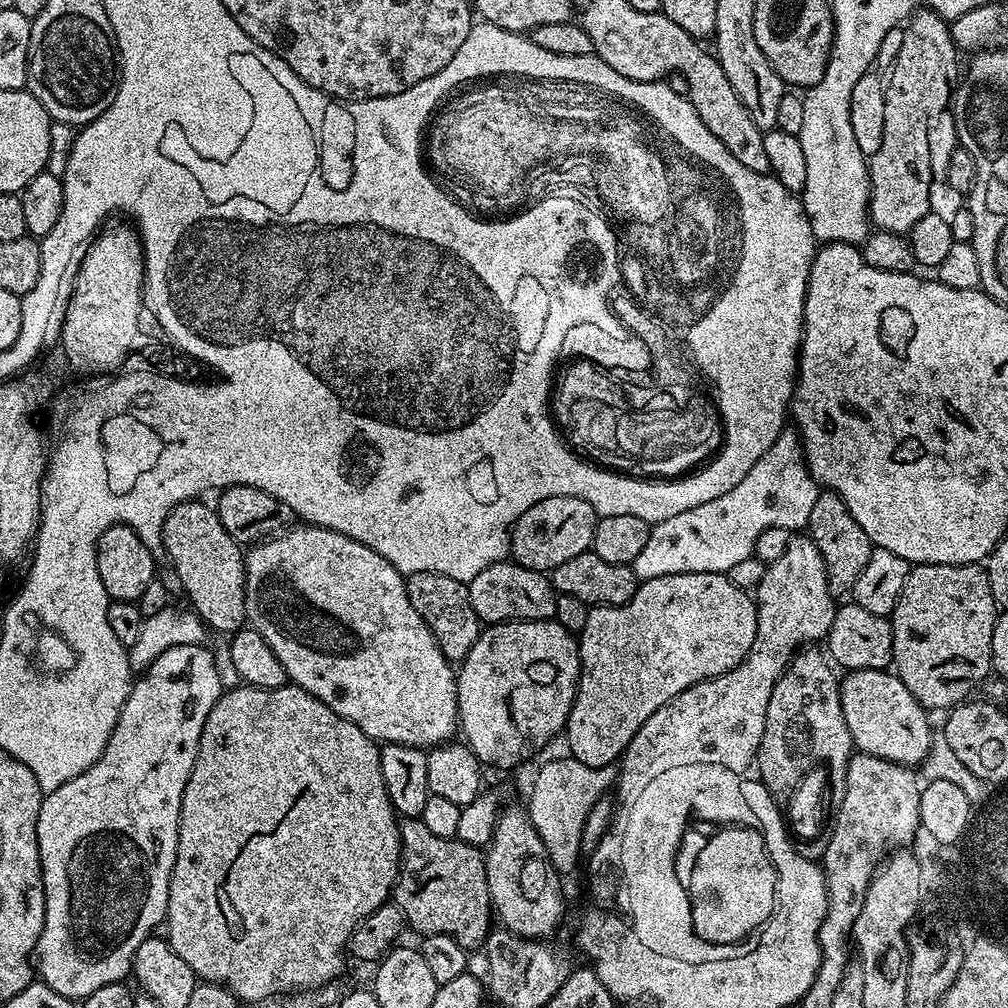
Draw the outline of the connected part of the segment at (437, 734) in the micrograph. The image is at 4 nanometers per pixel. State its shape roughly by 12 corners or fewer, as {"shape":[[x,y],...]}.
{"shape":[[297,523],[244,557],[247,623],[370,739],[458,732],[405,577]]}

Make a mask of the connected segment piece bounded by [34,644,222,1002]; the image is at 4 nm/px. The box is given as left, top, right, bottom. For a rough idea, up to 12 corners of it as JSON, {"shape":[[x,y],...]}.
{"shape":[[207,647],[133,683],[38,810],[39,979],[82,1002],[165,923]]}

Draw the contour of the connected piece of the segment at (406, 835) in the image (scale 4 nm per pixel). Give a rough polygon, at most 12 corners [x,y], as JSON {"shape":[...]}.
{"shape":[[401,819],[394,902],[421,937],[479,949],[485,853]]}

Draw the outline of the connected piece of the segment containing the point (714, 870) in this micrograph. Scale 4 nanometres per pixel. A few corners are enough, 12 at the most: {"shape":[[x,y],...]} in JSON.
{"shape":[[719,827],[706,860],[712,945],[743,943],[773,913],[763,833]]}

